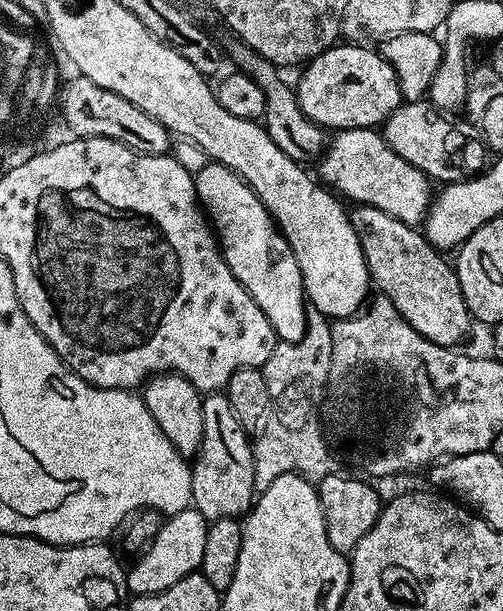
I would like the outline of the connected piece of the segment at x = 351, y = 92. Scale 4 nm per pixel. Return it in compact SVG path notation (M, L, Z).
M336 44L321 52L302 67L303 75L299 86L294 87L295 99L299 102L301 112L318 126L331 132L352 130L353 128L379 128L386 123L388 116L403 102L399 91L399 77L393 67L383 59L378 49L366 50L363 44Z

